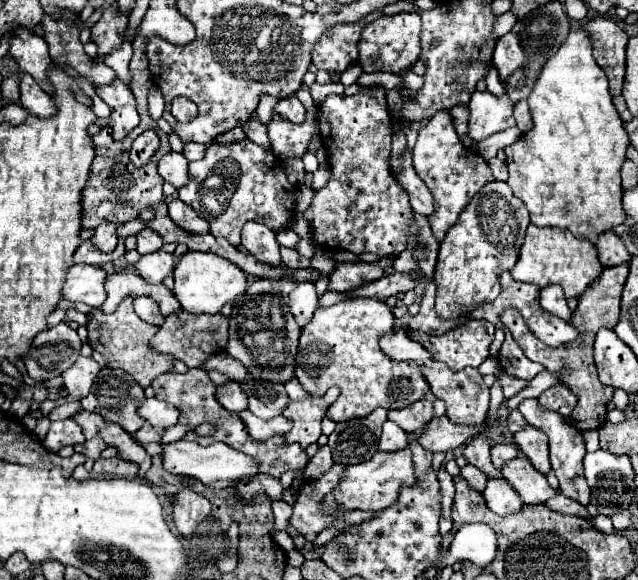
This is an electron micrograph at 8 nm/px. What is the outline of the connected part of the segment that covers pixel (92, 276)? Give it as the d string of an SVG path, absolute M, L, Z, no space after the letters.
M73 264L67 270L67 280L63 284L63 298L69 302L83 302L89 306L101 306L105 302L105 270L99 266Z

